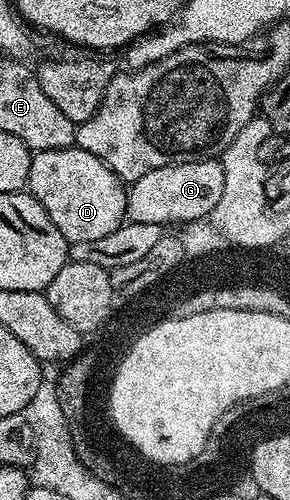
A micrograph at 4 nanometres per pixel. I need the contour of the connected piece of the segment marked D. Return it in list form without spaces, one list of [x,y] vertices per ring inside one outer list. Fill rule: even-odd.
[[[77,145],[34,151],[26,189],[49,212],[49,220],[57,224],[57,232],[65,236],[68,244],[98,240],[127,218],[128,187],[93,152],[85,152]]]

